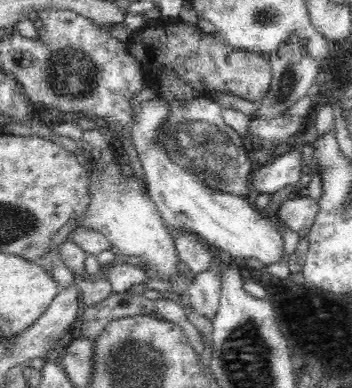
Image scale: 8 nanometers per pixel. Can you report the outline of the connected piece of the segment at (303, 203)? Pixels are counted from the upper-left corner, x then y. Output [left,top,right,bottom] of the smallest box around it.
[279,197,319,238]

